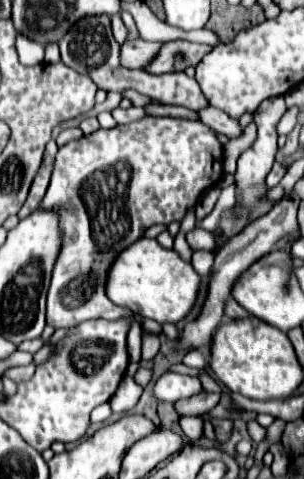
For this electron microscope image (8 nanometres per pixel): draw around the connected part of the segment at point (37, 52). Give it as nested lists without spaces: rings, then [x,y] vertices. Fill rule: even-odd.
[[[17,36],[17,52],[19,52],[19,62],[23,66],[35,66],[44,61],[44,46],[39,42],[27,40],[25,36]]]

